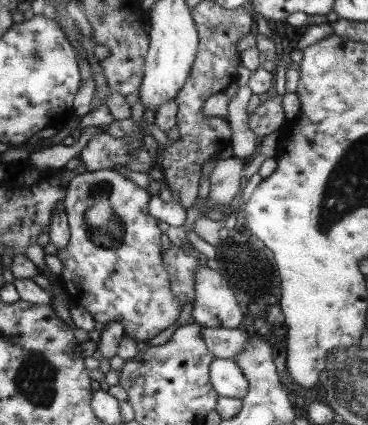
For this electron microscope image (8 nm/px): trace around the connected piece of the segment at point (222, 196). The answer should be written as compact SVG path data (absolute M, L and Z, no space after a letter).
M234 156L215 161L209 176L209 197L218 205L229 207L242 189L242 162Z

